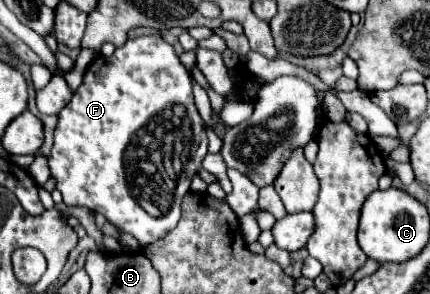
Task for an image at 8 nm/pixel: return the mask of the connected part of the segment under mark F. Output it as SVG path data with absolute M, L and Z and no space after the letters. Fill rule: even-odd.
M150 34L150 36L138 36L128 40L124 46L116 48L112 56L96 56L94 62L90 62L90 66L86 68L84 80L78 86L78 90L74 92L72 100L58 112L58 126L54 130L54 146L50 150L50 158L48 158L48 166L50 166L50 176L56 180L56 188L62 194L62 200L66 206L86 206L92 212L102 214L110 224L118 226L122 232L134 236L140 246L148 246L160 238L164 238L180 220L180 204L184 194L190 190L190 182L194 178L194 174L198 172L204 156L208 152L208 138L206 138L206 128L204 128L204 120L198 114L198 108L194 104L194 96L192 96L192 76L190 70L180 62L174 46L170 46L160 34ZM142 206L152 206L158 208L158 216L148 214Z

